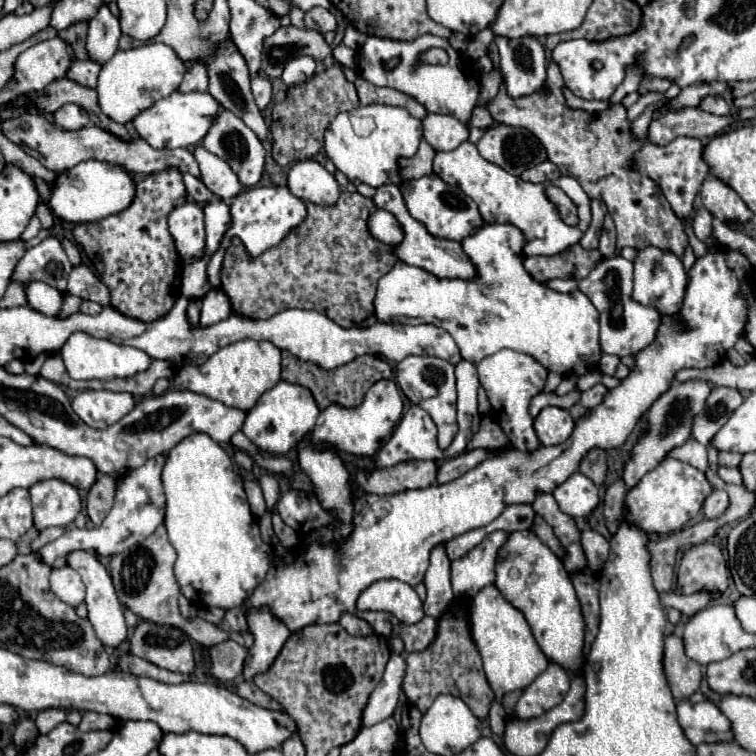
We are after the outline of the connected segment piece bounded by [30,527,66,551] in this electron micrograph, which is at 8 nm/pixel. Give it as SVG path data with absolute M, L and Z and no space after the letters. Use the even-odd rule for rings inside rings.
M48 527L48 529L44 529L44 531L40 531L40 535L30 543L30 549L32 551L36 551L36 549L40 549L42 545L46 545L46 543L50 543L50 541L54 541L54 539L58 539L62 533L64 533L66 529L64 527Z

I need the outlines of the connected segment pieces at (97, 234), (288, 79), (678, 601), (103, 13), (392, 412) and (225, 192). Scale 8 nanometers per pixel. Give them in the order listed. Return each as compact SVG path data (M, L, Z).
M170 167L158 173L150 173L146 179L138 181L134 199L124 211L116 215L108 215L94 223L80 223L72 229L74 241L82 245L82 249L86 251L90 259L92 269L98 273L102 283L110 289L112 307L124 313L126 317L132 317L138 321L156 321L158 317L164 317L172 309L174 301L178 299L180 281L182 281L182 259L178 257L178 251L174 247L166 221L170 211L184 203L186 203L186 187L182 181L182 173L176 167Z
M296 57L286 65L286 69L282 73L282 81L286 85L304 83L306 79L310 79L314 75L314 69L316 69L316 61L312 57Z
M662 593L660 595L662 599L662 605L666 607L676 607L678 611L682 611L684 615L692 617L696 615L698 611L702 611L704 607L708 607L708 603L712 601L710 593L694 593L694 595L682 595L682 593Z
M102 5L98 15L90 21L90 27L88 27L86 49L88 49L90 61L98 65L104 65L106 61L110 61L110 57L118 51L120 35L122 33L120 33L118 19L110 13L108 5Z
M382 379L378 383L374 383L364 401L358 407L342 407L338 403L328 405L320 415L318 421L312 429L312 439L316 443L330 443L332 447L336 447L342 453L352 453L352 455L374 455L380 447L380 443L390 437L390 433L394 431L394 425L400 421L404 411L404 403L402 403L402 395L400 389L396 387L394 381Z
M196 145L192 153L200 165L204 185L214 195L218 195L222 201L230 201L232 197L236 197L242 191L242 185L240 185L236 173L230 169L230 165L224 159L206 151L202 145Z

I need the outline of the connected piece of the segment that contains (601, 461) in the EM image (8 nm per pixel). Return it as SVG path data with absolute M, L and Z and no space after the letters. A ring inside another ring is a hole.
M592 449L580 463L580 473L590 477L596 485L602 485L606 479L606 451L602 449Z

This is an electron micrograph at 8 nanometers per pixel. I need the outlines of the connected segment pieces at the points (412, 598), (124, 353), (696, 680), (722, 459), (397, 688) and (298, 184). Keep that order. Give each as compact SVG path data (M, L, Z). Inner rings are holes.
M384 579L372 583L358 597L358 609L362 611L388 611L398 621L412 625L424 617L422 601L416 591L398 579Z
M76 331L68 337L68 343L62 345L60 355L72 379L102 379L102 381L108 381L114 377L132 377L134 373L142 373L150 367L150 361L152 361L144 351L136 347L118 345L108 339L98 339L82 331Z
M678 635L666 637L664 671L674 699L688 699L692 693L698 691L698 685L702 681L700 663L686 657L682 637Z
M720 451L718 453L718 463L724 465L724 467L736 467L740 459L742 459L740 453L730 453L730 451Z
M392 653L382 681L370 693L370 699L364 707L362 727L370 727L370 725L376 725L378 721L384 721L384 719L392 717L392 713L398 705L400 691L402 691L402 673L404 673L404 669L406 669L404 657L398 655L398 653Z
M314 159L296 161L292 165L288 173L288 189L302 201L312 201L316 205L334 205L340 195L334 175Z

